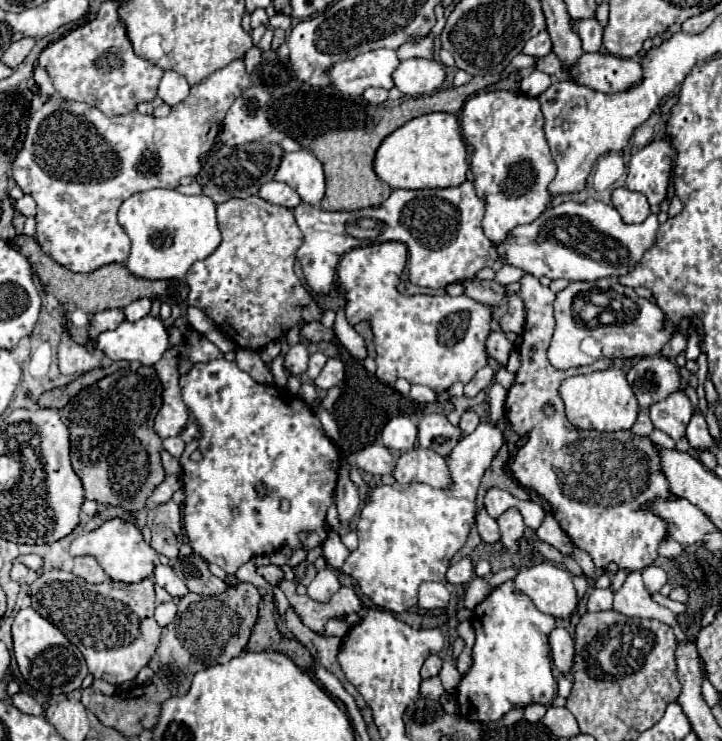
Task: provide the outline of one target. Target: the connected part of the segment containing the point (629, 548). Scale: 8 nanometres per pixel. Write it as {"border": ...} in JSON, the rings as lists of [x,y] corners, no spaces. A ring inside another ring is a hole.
{"border":[[[523,273],[519,281],[521,289],[519,295],[525,303],[525,331],[521,335],[521,345],[519,345],[519,359],[521,367],[517,371],[517,379],[513,387],[507,393],[505,399],[505,413],[511,423],[511,427],[517,433],[527,433],[529,439],[527,443],[509,459],[509,471],[515,477],[515,481],[521,487],[537,491],[541,497],[545,497],[551,503],[553,517],[561,525],[561,529],[569,535],[569,539],[583,551],[587,551],[599,571],[607,569],[607,563],[615,561],[619,569],[629,569],[629,571],[641,571],[649,567],[657,559],[657,545],[667,537],[667,525],[665,521],[651,513],[651,511],[641,511],[641,507],[653,499],[653,497],[671,497],[669,483],[661,471],[659,465],[659,455],[655,445],[645,439],[637,437],[631,431],[617,431],[617,433],[599,433],[599,431],[583,431],[573,427],[563,409],[563,401],[559,395],[559,387],[567,377],[573,375],[583,375],[583,373],[593,373],[593,371],[603,371],[613,365],[613,359],[597,359],[591,365],[583,367],[571,367],[565,371],[557,371],[549,359],[547,359],[547,349],[551,343],[555,319],[553,319],[553,301],[555,293],[549,287],[543,287],[535,275]],[[545,403],[555,403],[557,413],[553,417],[543,415],[543,405]]]}

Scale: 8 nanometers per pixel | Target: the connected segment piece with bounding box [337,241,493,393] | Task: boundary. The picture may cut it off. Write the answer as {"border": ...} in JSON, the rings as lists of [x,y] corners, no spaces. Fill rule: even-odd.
{"border":[[[397,241],[389,243],[375,243],[369,247],[357,247],[343,255],[339,261],[337,277],[341,279],[345,291],[347,291],[347,303],[345,303],[345,315],[349,325],[357,325],[361,321],[369,321],[373,331],[373,345],[377,351],[375,363],[377,363],[377,379],[393,385],[399,377],[407,379],[411,385],[427,385],[435,393],[447,391],[453,383],[469,383],[475,373],[487,365],[487,351],[485,351],[485,339],[491,331],[491,319],[493,311],[469,299],[467,295],[451,297],[451,295],[403,295],[397,291],[397,285],[401,281],[401,271],[407,263],[407,247]]]}

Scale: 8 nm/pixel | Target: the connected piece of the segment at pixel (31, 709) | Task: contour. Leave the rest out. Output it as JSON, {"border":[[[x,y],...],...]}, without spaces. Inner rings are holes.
{"border":[[[15,693],[15,695],[11,695],[11,703],[19,711],[29,713],[29,715],[41,715],[43,713],[43,707],[31,695],[27,695],[27,693]]]}

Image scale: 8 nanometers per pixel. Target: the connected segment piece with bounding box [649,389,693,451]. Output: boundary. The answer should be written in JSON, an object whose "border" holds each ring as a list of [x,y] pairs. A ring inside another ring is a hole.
{"border":[[[685,389],[673,391],[673,395],[669,395],[669,399],[663,399],[661,403],[653,403],[649,415],[655,429],[665,431],[677,441],[677,451],[689,449],[689,443],[685,439],[685,427],[693,415],[693,407]]]}

